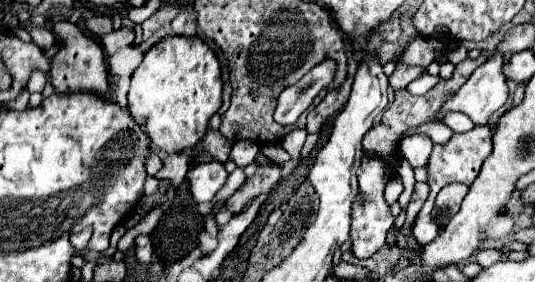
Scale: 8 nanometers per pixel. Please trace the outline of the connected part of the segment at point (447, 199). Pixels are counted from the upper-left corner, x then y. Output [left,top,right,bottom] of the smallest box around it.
[437,184,469,228]

